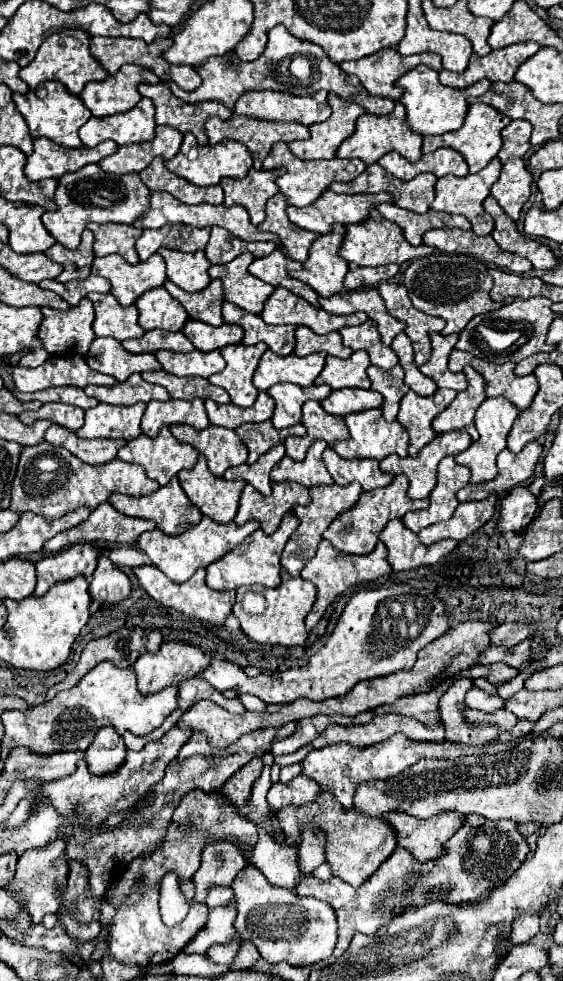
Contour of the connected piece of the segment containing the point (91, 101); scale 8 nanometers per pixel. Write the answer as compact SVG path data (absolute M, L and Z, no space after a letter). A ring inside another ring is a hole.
M122 66L120 74L108 76L102 82L88 82L80 94L82 102L94 116L112 116L128 112L140 102L138 84L158 84L160 78L142 66Z

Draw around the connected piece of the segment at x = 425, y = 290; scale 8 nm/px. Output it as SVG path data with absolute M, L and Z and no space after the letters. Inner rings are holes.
M434 252L430 256L414 260L406 272L404 272L404 286L410 292L410 300L414 308L418 308L424 314L430 316L440 316L446 320L446 328L442 334L452 334L452 332L462 332L464 326L478 314L502 308L513 302L514 298L507 297L496 304L490 300L488 292L492 288L492 278L488 274L488 268L484 262L480 262L474 256L466 254L442 254Z

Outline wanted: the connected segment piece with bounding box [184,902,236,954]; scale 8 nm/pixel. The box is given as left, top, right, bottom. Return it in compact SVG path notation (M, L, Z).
M234 902L228 908L210 910L206 926L184 948L184 952L200 952L200 954L204 954L214 944L226 944L226 940L230 940L230 936L234 932L234 918L236 918Z

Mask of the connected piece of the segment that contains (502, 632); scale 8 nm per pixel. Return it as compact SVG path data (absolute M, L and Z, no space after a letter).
M504 622L490 632L494 646L516 646L520 640L530 638L536 626L524 626L524 622Z

